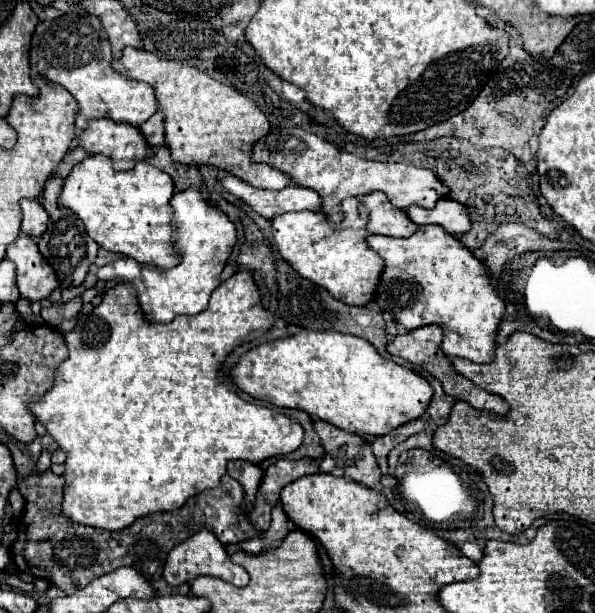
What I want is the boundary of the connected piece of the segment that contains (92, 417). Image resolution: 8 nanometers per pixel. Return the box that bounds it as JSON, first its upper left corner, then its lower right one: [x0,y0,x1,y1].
[28,271,304,531]

